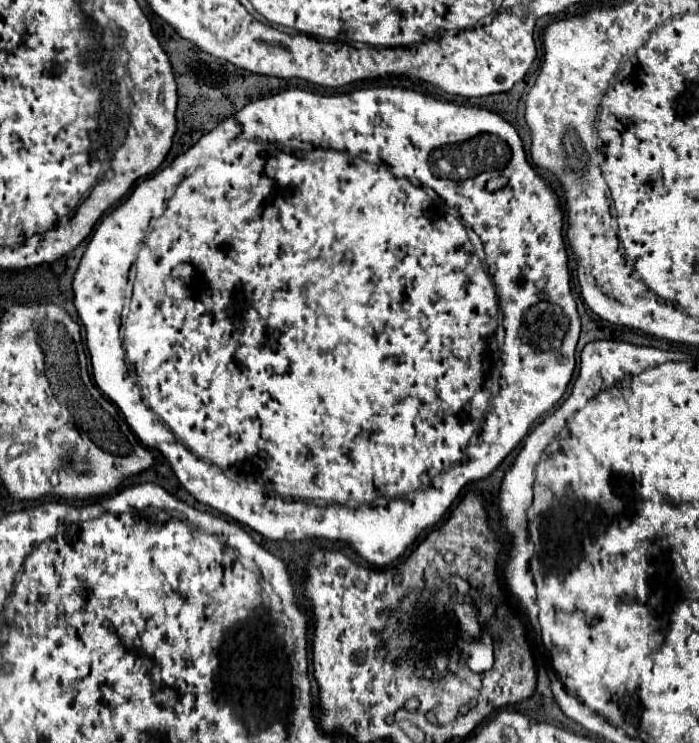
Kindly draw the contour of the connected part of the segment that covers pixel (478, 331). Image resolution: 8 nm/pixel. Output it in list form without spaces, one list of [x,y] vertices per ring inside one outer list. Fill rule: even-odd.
[[[289,87],[289,88],[287,88],[287,89],[285,89],[285,90],[283,90],[283,91],[281,91],[281,92],[280,92],[280,93],[277,93],[277,94],[275,94],[275,95],[273,95],[273,97],[265,97],[265,99],[259,99],[259,101],[255,101],[255,103],[249,103],[249,105],[247,105],[247,107],[243,107],[243,111],[239,111],[239,113],[236,113],[236,114],[235,114],[235,115],[233,115],[233,116],[231,116],[231,117],[228,117],[228,118],[227,118],[227,119],[226,119],[226,120],[225,120],[225,121],[223,121],[223,122],[222,122],[222,123],[220,123],[220,124],[219,124],[219,125],[218,125],[218,126],[217,126],[217,127],[216,127],[216,128],[215,128],[215,129],[213,129],[213,131],[211,131],[211,133],[207,133],[207,135],[205,135],[205,137],[201,137],[201,139],[199,139],[199,141],[197,141],[197,143],[195,143],[195,145],[193,145],[193,147],[191,147],[191,149],[189,149],[189,151],[185,151],[185,153],[183,153],[183,154],[181,154],[181,155],[179,155],[179,156],[177,156],[177,157],[176,157],[176,158],[175,158],[175,160],[174,160],[174,161],[173,161],[173,162],[172,162],[172,164],[171,164],[171,165],[169,165],[169,166],[168,166],[168,167],[166,167],[166,168],[165,168],[165,169],[163,169],[163,170],[160,170],[160,171],[157,171],[157,173],[155,173],[155,175],[151,175],[151,177],[147,177],[147,179],[143,179],[143,181],[141,181],[141,183],[137,183],[137,187],[135,187],[135,189],[133,189],[133,193],[131,193],[131,195],[129,195],[129,197],[127,197],[127,199],[125,199],[125,201],[123,201],[123,203],[120,203],[120,202],[119,202],[119,203],[117,203],[117,204],[116,204],[116,206],[115,206],[115,205],[114,205],[114,207],[112,207],[112,208],[110,208],[110,209],[108,209],[108,210],[107,210],[107,217],[105,217],[105,219],[103,219],[103,221],[101,221],[101,223],[99,223],[99,227],[97,227],[97,229],[95,229],[95,233],[93,233],[93,237],[92,237],[92,236],[90,236],[90,238],[91,238],[91,241],[89,241],[89,245],[87,245],[87,251],[85,251],[85,255],[83,255],[83,259],[81,259],[81,263],[79,263],[79,267],[77,267],[77,271],[75,271],[75,277],[73,277],[73,305],[75,305],[75,309],[77,309],[77,315],[79,315],[79,321],[81,321],[81,325],[83,325],[83,327],[85,327],[85,341],[87,341],[87,349],[89,349],[89,355],[91,355],[91,365],[93,365],[93,377],[95,377],[95,383],[97,383],[97,387],[99,387],[99,389],[101,389],[101,391],[103,391],[103,393],[105,393],[105,395],[107,395],[107,397],[109,397],[109,399],[111,399],[111,401],[113,401],[113,403],[115,403],[115,405],[117,405],[117,407],[119,407],[119,409],[121,409],[121,413],[123,413],[123,415],[125,415],[125,421],[127,421],[127,423],[129,423],[129,427],[131,427],[131,429],[133,429],[133,431],[135,431],[135,435],[137,435],[137,437],[139,437],[139,439],[141,439],[141,443],[143,443],[143,445],[145,445],[145,447],[149,447],[149,449],[155,449],[155,451],[159,451],[159,453],[161,453],[161,455],[163,455],[163,457],[165,457],[165,459],[167,459],[167,461],[169,461],[169,465],[171,465],[171,469],[173,469],[173,473],[175,473],[175,475],[177,475],[177,479],[179,479],[179,483],[181,483],[181,485],[183,485],[183,487],[185,487],[185,489],[187,489],[187,491],[189,491],[189,493],[191,493],[191,495],[193,495],[193,497],[195,497],[195,499],[197,499],[197,501],[199,501],[199,503],[201,503],[201,505],[209,505],[209,507],[211,507],[211,509],[215,509],[215,511],[219,511],[219,513],[221,513],[221,515],[225,515],[225,517],[229,517],[229,519],[233,519],[233,521],[237,521],[237,523],[241,523],[241,525],[247,525],[247,527],[251,527],[251,529],[253,529],[253,531],[257,531],[257,533],[261,533],[261,535],[263,535],[263,537],[265,537],[265,539],[271,539],[271,541],[283,541],[283,539],[285,539],[285,541],[301,541],[301,539],[329,539],[329,541],[345,541],[345,543],[347,543],[347,545],[349,545],[349,547],[351,547],[351,549],[353,549],[353,551],[355,551],[355,553],[357,553],[357,555],[359,555],[359,557],[363,557],[363,559],[365,559],[365,561],[367,561],[367,563],[371,563],[371,565],[375,565],[375,567],[385,567],[385,565],[391,565],[391,563],[393,563],[393,561],[397,561],[397,559],[399,559],[399,557],[401,557],[401,555],[403,555],[403,553],[405,553],[405,551],[407,551],[407,549],[409,549],[409,547],[411,547],[411,543],[413,543],[413,541],[415,541],[415,537],[419,537],[419,535],[421,535],[421,533],[423,533],[423,531],[425,531],[425,529],[427,529],[427,527],[433,527],[433,525],[435,525],[435,523],[439,523],[439,519],[441,519],[441,517],[443,517],[443,515],[445,515],[445,513],[447,513],[447,509],[449,509],[449,507],[451,507],[451,505],[453,505],[453,501],[455,501],[455,499],[457,499],[457,495],[459,495],[459,493],[461,493],[461,489],[463,489],[463,487],[465,487],[465,485],[467,485],[467,483],[473,483],[473,481],[479,481],[479,479],[485,479],[485,477],[487,477],[487,475],[491,475],[491,473],[493,473],[493,471],[495,471],[495,469],[497,469],[497,467],[499,467],[499,465],[501,465],[501,461],[503,461],[503,459],[505,459],[505,457],[507,457],[507,455],[509,455],[509,453],[511,453],[511,451],[513,451],[513,449],[515,449],[515,447],[517,447],[517,445],[519,445],[519,443],[521,443],[521,441],[523,441],[523,437],[525,437],[525,435],[527,435],[527,433],[529,433],[529,429],[531,429],[531,425],[533,425],[533,423],[535,423],[535,421],[537,421],[537,419],[539,419],[539,417],[541,417],[541,415],[543,415],[543,413],[547,413],[547,411],[549,411],[549,409],[551,409],[551,407],[553,407],[553,405],[555,405],[555,403],[557,403],[557,401],[559,401],[559,399],[561,399],[561,397],[563,397],[563,393],[565,393],[565,389],[567,389],[567,383],[569,383],[569,381],[571,381],[571,377],[573,377],[573,371],[575,371],[575,345],[577,345],[577,339],[579,339],[579,329],[581,329],[581,321],[579,321],[579,315],[577,315],[577,305],[575,305],[575,299],[573,299],[573,295],[571,295],[571,285],[569,285],[569,267],[567,267],[567,251],[565,251],[565,243],[563,243],[563,231],[561,231],[561,229],[563,229],[563,209],[561,209],[561,203],[559,203],[559,197],[557,197],[557,193],[555,193],[555,191],[553,191],[553,189],[551,189],[551,185],[549,185],[549,183],[547,183],[547,181],[545,181],[545,179],[541,179],[541,177],[539,177],[539,173],[537,173],[537,171],[535,171],[535,169],[533,169],[533,167],[531,167],[531,165],[529,165],[529,163],[527,163],[527,159],[525,159],[525,151],[523,151],[523,143],[521,143],[521,139],[519,139],[519,135],[517,135],[517,131],[515,131],[515,129],[513,129],[513,127],[511,127],[511,125],[509,125],[509,123],[507,123],[507,121],[503,121],[503,119],[501,119],[501,117],[499,117],[499,115],[495,115],[495,113],[491,113],[491,111],[487,111],[487,109],[477,109],[477,107],[461,107],[461,105],[455,105],[455,103],[445,103],[445,101],[437,101],[437,99],[433,99],[433,97],[429,97],[429,95],[423,95],[423,93],[419,93],[419,91],[413,91],[413,89],[403,89],[403,87],[371,87],[371,89],[359,89],[359,91],[353,91],[353,93],[344,93],[344,94],[336,94],[336,95],[321,95],[321,94],[318,94],[318,95],[317,95],[317,94],[315,94],[315,93],[312,93],[312,92],[309,92],[309,91],[307,91],[307,90],[303,90],[303,89],[299,89],[299,88],[297,88],[297,87]],[[431,189],[435,189],[435,191],[437,191],[437,193],[439,193],[439,195],[441,195],[441,197],[443,197],[443,199],[445,199],[445,203],[447,203],[447,205],[449,205],[449,207],[455,207],[455,209],[457,209],[457,211],[459,211],[459,213],[461,213],[461,217],[463,217],[463,221],[465,221],[465,225],[467,225],[467,227],[469,227],[469,229],[473,229],[473,231],[475,231],[475,233],[477,233],[477,235],[479,235],[479,239],[481,239],[481,241],[483,241],[483,247],[485,247],[485,261],[487,261],[487,267],[489,267],[489,273],[491,273],[491,275],[493,275],[493,281],[495,281],[495,285],[493,285],[493,283],[491,283],[491,281],[489,281],[489,279],[491,279],[491,277],[489,277],[489,273],[487,273],[487,269],[485,269],[485,267],[483,267],[483,261],[481,261],[481,259],[479,259],[479,257],[477,257],[477,255],[475,255],[475,251],[473,251],[473,245],[471,245],[471,239],[469,239],[469,235],[467,235],[467,229],[465,229],[465,227],[463,227],[463,223],[459,223],[459,217],[455,217],[455,215],[453,215],[453,213],[451,213],[451,209],[449,209],[449,207],[447,207],[447,205],[445,205],[445,203],[443,203],[443,199],[439,199],[439,195],[437,195],[437,215],[435,215],[435,197],[433,197],[433,193],[435,193],[435,191],[431,191]],[[401,285],[403,285],[403,287],[405,287],[405,291],[407,291],[407,295],[409,295],[409,301],[407,301],[407,299],[403,299],[403,289],[401,289]],[[126,307],[128,307],[128,308],[129,308],[129,313],[128,313],[128,315],[127,315],[127,319],[126,319],[126,321],[125,321],[125,324],[124,324],[124,328],[123,328],[123,330],[122,330],[122,331],[121,331],[121,335],[119,335],[119,325],[121,325],[121,321],[119,321],[119,319],[121,319],[121,309],[124,309],[124,308],[126,308]],[[499,307],[501,307],[501,311],[503,311],[503,315],[505,315],[505,317],[503,317],[503,327],[505,327],[505,343],[503,343],[503,347],[501,347],[501,359],[503,359],[503,369],[501,369],[501,391],[499,391],[499,395],[497,395],[497,397],[495,397],[495,399],[493,399],[493,401],[491,401],[491,391],[489,391],[489,369],[491,369],[491,365],[489,365],[489,363],[487,363],[487,361],[485,361],[485,359],[487,359],[487,353],[489,353],[489,347],[491,347],[491,343],[493,343],[493,341],[495,341],[495,331],[497,331],[497,321],[499,321]],[[483,417],[484,417],[484,418],[485,418],[485,419],[484,419],[484,422],[483,422],[483,425],[482,425],[482,427],[481,427],[481,429],[480,429],[480,431],[479,431],[479,439],[477,439],[477,442],[476,442],[476,443],[473,443],[473,444],[468,444],[468,446],[467,446],[467,443],[469,443],[469,439],[471,439],[471,435],[473,435],[473,433],[475,433],[475,429],[477,429],[477,427],[479,427],[479,425],[481,425],[481,421],[483,421]],[[379,497],[387,497],[387,499],[391,499],[391,501],[389,501],[389,503],[387,503],[387,505],[385,505],[385,506],[379,506],[379,505],[373,505],[373,501],[375,501],[375,499],[379,499]]]

